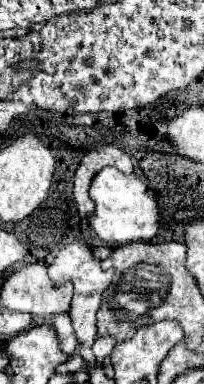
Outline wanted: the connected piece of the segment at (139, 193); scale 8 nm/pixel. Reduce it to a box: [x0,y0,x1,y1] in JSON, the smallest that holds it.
[89,168,159,244]

